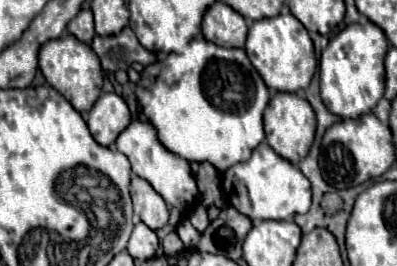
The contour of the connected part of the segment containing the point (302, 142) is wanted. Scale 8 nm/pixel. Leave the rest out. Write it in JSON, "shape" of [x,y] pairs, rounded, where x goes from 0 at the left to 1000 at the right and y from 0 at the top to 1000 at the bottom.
{"shape":[[[685,350],[685,372],[665,417],[665,492],[670,492],[670,530],[675,545],[710,583],[715,598],[736,605],[741,620],[771,590],[791,500],[796,500],[796,432],[781,402],[781,387],[746,350]]]}

